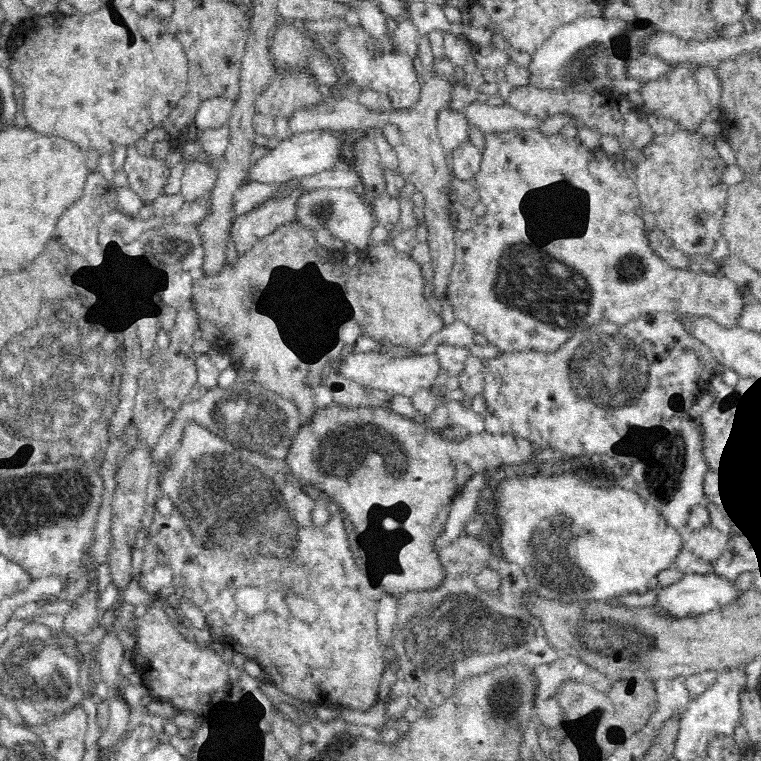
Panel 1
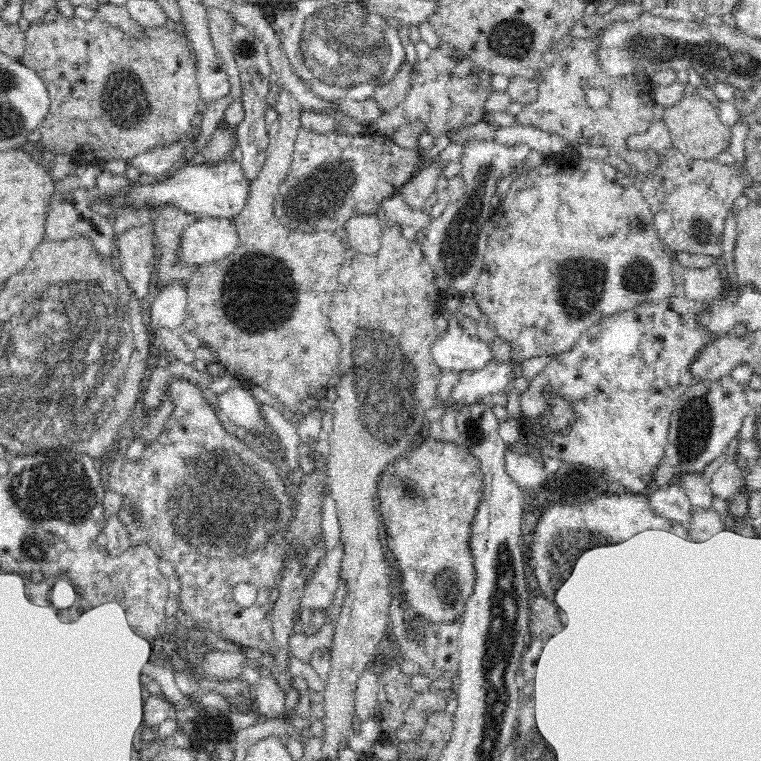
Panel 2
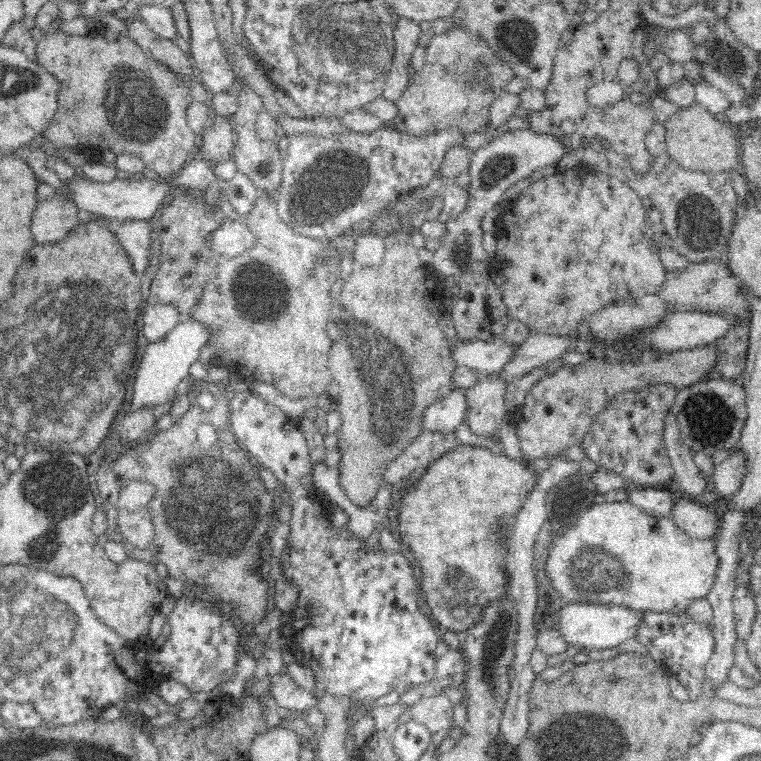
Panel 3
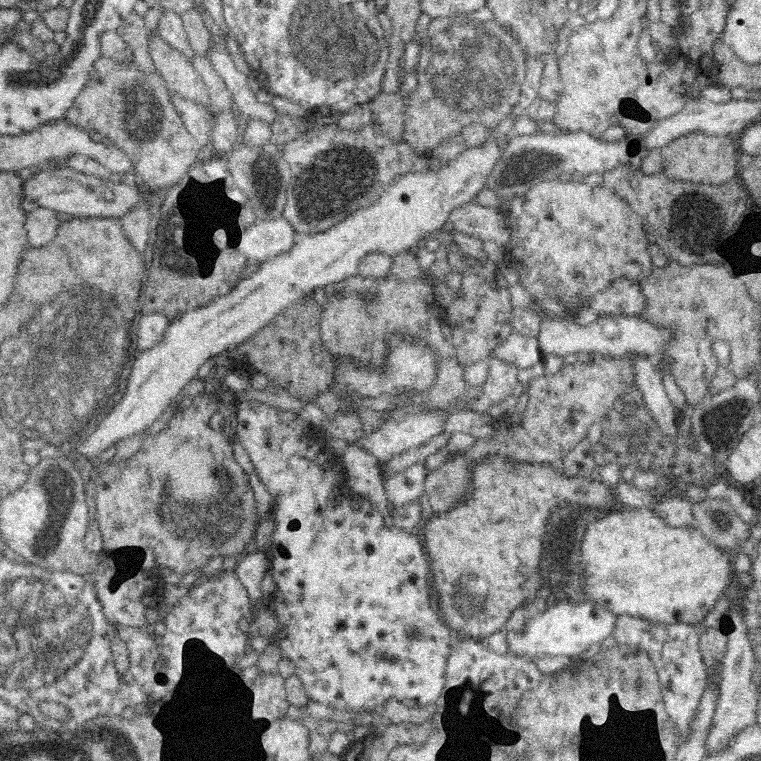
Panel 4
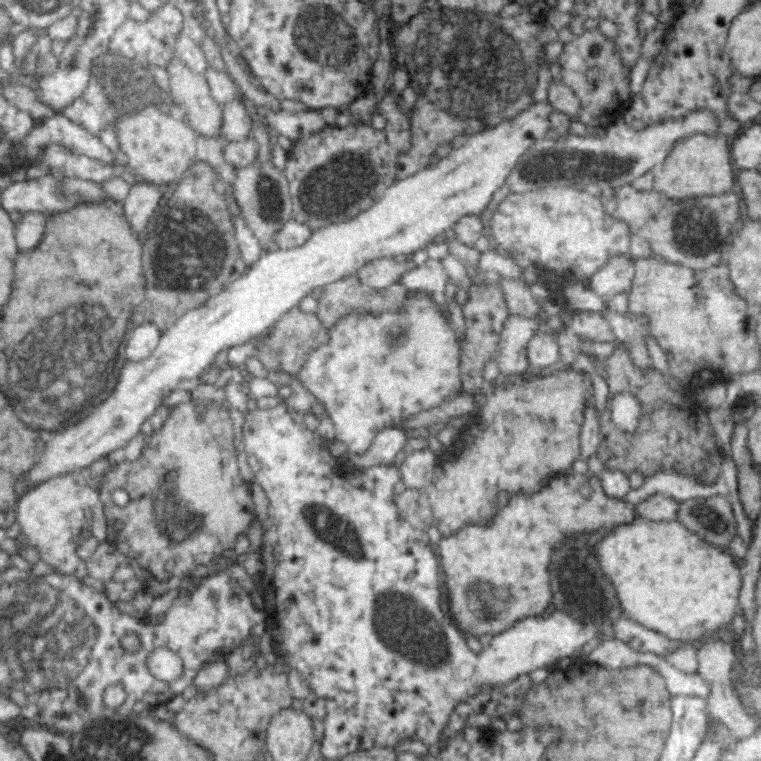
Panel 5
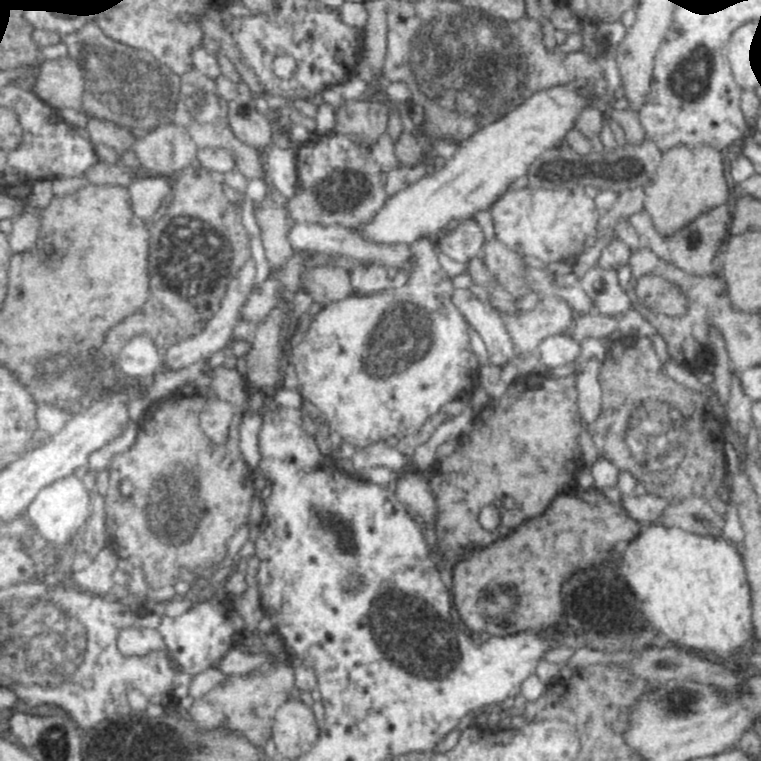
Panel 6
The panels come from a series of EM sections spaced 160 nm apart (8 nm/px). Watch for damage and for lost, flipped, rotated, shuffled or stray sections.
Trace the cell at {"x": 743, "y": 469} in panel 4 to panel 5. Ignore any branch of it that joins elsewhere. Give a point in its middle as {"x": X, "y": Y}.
{"x": 760, "y": 426}

